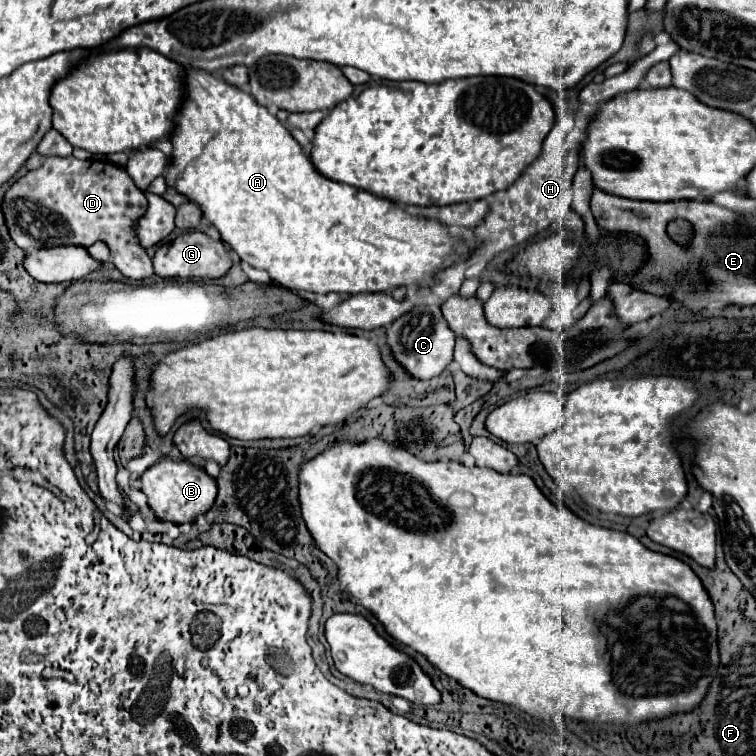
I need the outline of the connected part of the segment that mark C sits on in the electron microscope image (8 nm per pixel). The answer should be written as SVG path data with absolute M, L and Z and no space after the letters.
M415 306L387 326L387 346L391 348L393 358L399 362L401 368L405 368L411 378L429 380L439 376L451 362L455 336L447 332L447 324L443 324L439 306Z

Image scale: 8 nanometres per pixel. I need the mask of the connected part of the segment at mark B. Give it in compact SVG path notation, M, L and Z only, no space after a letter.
M161 458L141 476L141 492L147 496L149 508L155 512L155 516L161 522L185 524L185 522L195 522L197 516L209 512L217 496L217 484L201 468L197 470L187 462L173 462L169 458Z

